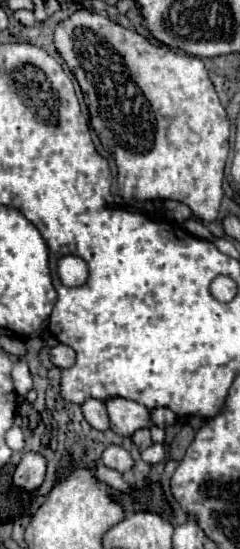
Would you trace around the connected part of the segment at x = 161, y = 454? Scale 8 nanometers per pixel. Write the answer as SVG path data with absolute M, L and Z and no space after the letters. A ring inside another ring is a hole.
M153 443L144 452L141 453L141 458L149 464L157 464L163 461L166 457L166 448L163 444Z

